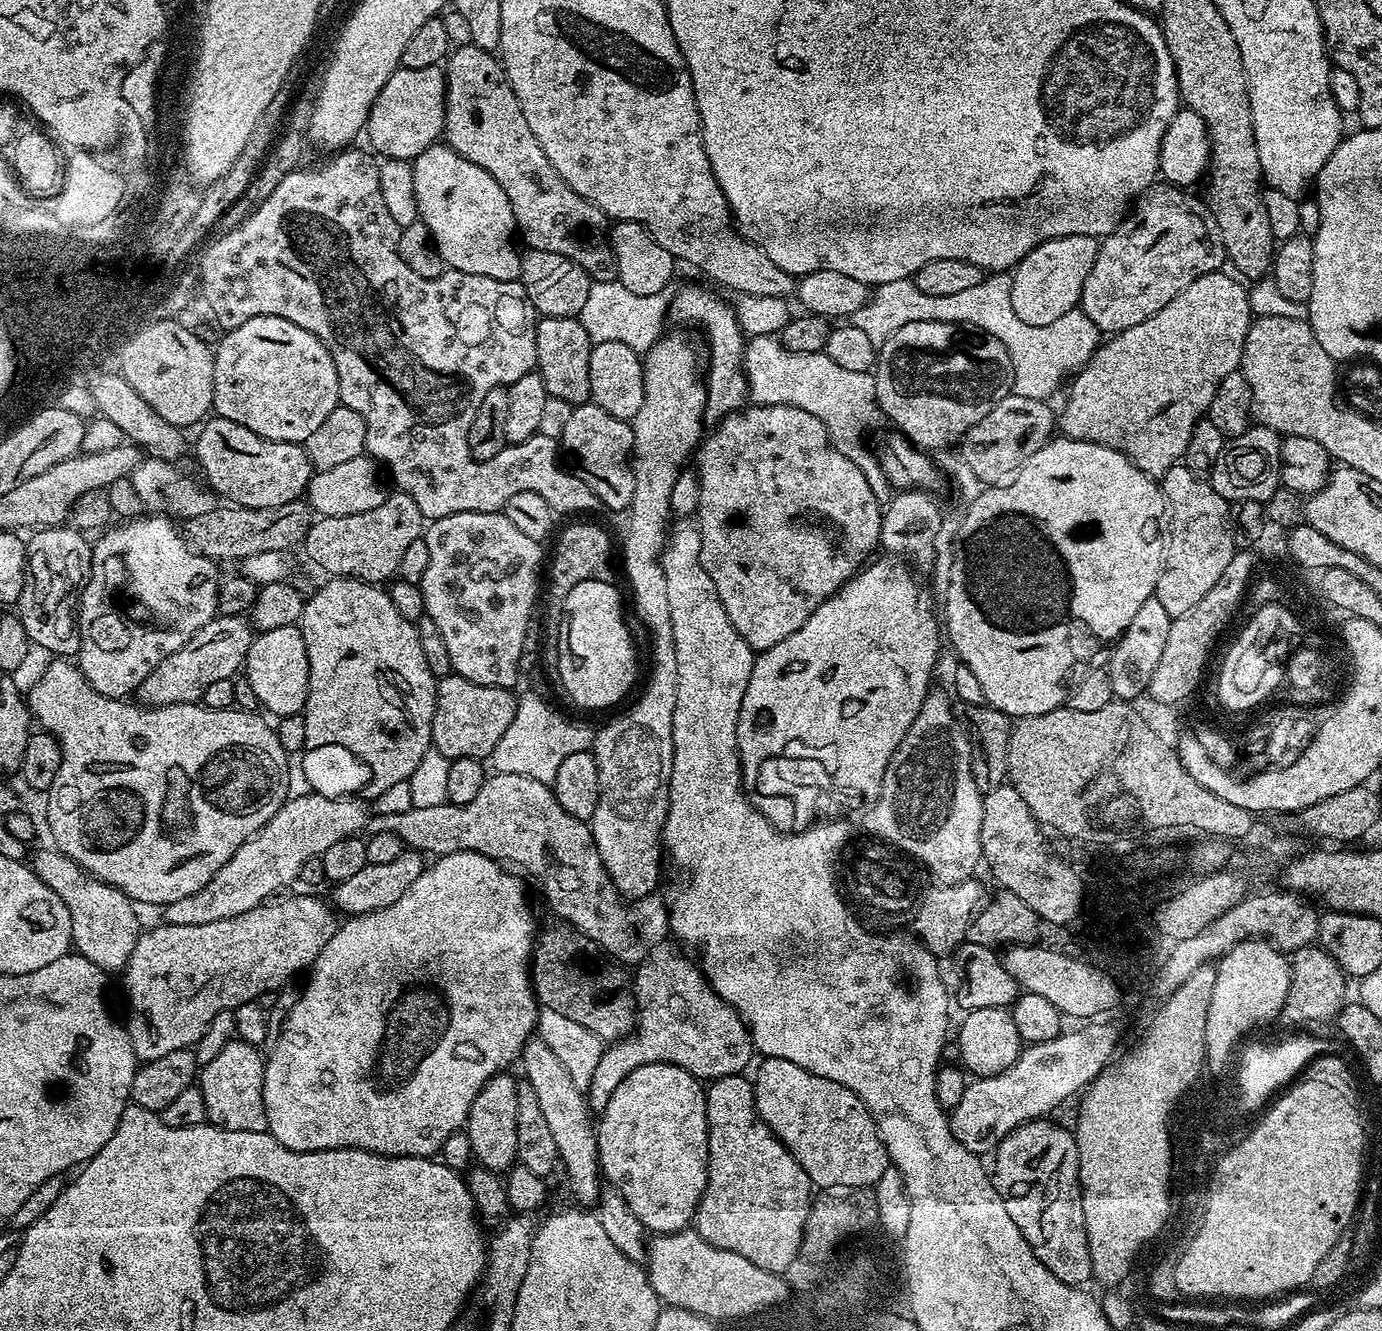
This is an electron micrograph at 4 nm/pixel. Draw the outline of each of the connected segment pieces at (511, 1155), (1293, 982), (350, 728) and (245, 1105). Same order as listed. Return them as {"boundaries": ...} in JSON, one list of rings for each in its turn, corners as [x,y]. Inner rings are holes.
{"boundaries":[[[[503,1072],[483,1084],[482,1090],[471,1103],[464,1127],[470,1138],[473,1159],[481,1167],[497,1174],[507,1171],[517,1161],[517,1094],[520,1088],[510,1075]]],[[[1319,943],[1307,944],[1297,952],[1291,953],[1290,963],[1292,966],[1292,977],[1290,978],[1290,988],[1286,990],[1286,1002],[1280,1011],[1280,1020],[1288,1024],[1324,1024],[1335,1021],[1340,1012],[1344,1009],[1348,992],[1349,977],[1338,966],[1338,962],[1327,950],[1320,947]]],[[[348,576],[332,578],[317,590],[313,596],[309,595],[304,602],[304,609],[300,615],[298,625],[302,638],[306,642],[306,658],[310,662],[310,686],[308,687],[308,697],[306,706],[302,713],[306,722],[306,742],[305,749],[318,746],[344,746],[356,755],[372,771],[372,780],[366,789],[367,795],[380,796],[383,792],[391,790],[395,784],[403,785],[409,781],[418,770],[419,763],[422,762],[423,755],[432,748],[432,723],[434,722],[434,710],[436,709],[436,685],[437,677],[432,675],[430,666],[426,666],[426,657],[422,655],[422,642],[418,642],[418,630],[413,621],[402,618],[398,614],[394,602],[390,602],[387,591],[383,587],[367,584],[364,580],[351,580]]],[[[234,1038],[218,1055],[198,1072],[198,1087],[202,1102],[206,1106],[207,1123],[226,1130],[243,1132],[267,1132],[266,1106],[262,1098],[264,1085],[264,1061],[261,1049],[255,1044],[247,1044]]]]}

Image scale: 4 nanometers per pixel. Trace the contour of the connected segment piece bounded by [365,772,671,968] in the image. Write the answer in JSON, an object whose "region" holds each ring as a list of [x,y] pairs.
{"region":[[[496,772],[485,779],[477,797],[466,804],[451,804],[446,801],[440,806],[429,808],[410,806],[402,812],[373,813],[368,821],[372,823],[372,826],[365,826],[365,833],[368,836],[376,833],[396,833],[413,851],[424,854],[434,852],[432,854],[439,857],[458,852],[482,853],[519,871],[524,870],[544,888],[544,896],[559,921],[574,925],[582,934],[586,934],[591,941],[599,945],[609,959],[623,964],[626,968],[635,968],[639,965],[650,950],[656,945],[665,943],[671,933],[668,904],[656,900],[655,893],[631,901],[629,907],[624,906],[623,901],[614,902],[616,891],[601,862],[591,825],[587,821],[574,818],[572,814],[562,809],[562,804],[558,802],[551,785],[537,782],[526,775]]]}

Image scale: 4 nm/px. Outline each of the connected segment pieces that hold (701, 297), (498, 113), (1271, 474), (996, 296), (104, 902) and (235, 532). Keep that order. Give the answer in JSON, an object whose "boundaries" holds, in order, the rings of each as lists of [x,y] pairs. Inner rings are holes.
{"boundaries":[[[[688,284],[685,288],[682,286],[676,288],[676,297],[670,302],[668,307],[668,320],[676,324],[693,324],[696,328],[704,331],[704,336],[708,339],[708,360],[706,356],[706,387],[708,390],[708,407],[706,409],[709,417],[723,418],[730,412],[735,412],[745,407],[747,398],[750,396],[750,380],[746,375],[744,377],[744,343],[746,337],[744,331],[738,326],[736,309],[731,303],[728,304],[719,296],[719,291],[711,287],[703,288],[700,284]]],[[[474,43],[461,44],[447,57],[446,75],[448,97],[443,139],[459,156],[474,162],[474,166],[482,166],[482,170],[486,170],[490,178],[502,186],[522,240],[524,236],[525,245],[528,248],[550,250],[578,262],[578,266],[582,266],[582,270],[586,270],[594,282],[616,279],[616,259],[612,253],[609,217],[605,216],[601,208],[579,196],[564,181],[562,174],[550,166],[550,158],[546,158],[542,146],[538,146],[538,138],[534,138],[534,130],[530,130],[530,125],[526,123],[526,114],[522,114],[522,106],[504,72],[503,63],[489,49],[480,48]]],[[[1250,426],[1242,435],[1229,439],[1225,443],[1222,454],[1218,454],[1218,462],[1214,462],[1210,473],[1210,483],[1222,498],[1229,502],[1238,500],[1269,500],[1280,482],[1280,441],[1279,432]]],[[[1008,272],[985,275],[984,280],[978,282],[978,286],[961,290],[958,294],[922,294],[922,290],[918,290],[915,279],[912,278],[877,284],[870,299],[862,306],[862,310],[855,312],[854,322],[859,328],[866,330],[870,342],[877,346],[884,344],[886,338],[890,338],[890,334],[894,334],[894,330],[902,330],[902,326],[906,326],[910,322],[938,322],[941,320],[951,324],[958,323],[980,328],[986,334],[994,334],[994,338],[998,338],[998,342],[1002,342],[1002,346],[1006,346],[1006,354],[1010,354],[1012,363],[1013,393],[1022,398],[1034,398],[1048,402],[1053,399],[1051,396],[1059,390],[1060,383],[1062,383],[1062,388],[1070,374],[1083,368],[1084,363],[1096,353],[1102,343],[1102,333],[1098,326],[1094,326],[1094,322],[1090,322],[1090,318],[1086,318],[1086,314],[1081,312],[1079,307],[1074,307],[1066,314],[1062,314],[1062,318],[1050,322],[1050,326],[1026,326],[1026,322],[1022,322],[1022,318],[1018,318],[1018,314],[1014,314],[1014,306],[1010,306],[1011,285],[1012,278]]],[[[55,847],[40,848],[36,857],[30,860],[30,867],[42,883],[50,886],[58,898],[70,910],[72,923],[72,948],[85,956],[94,966],[104,969],[105,973],[119,973],[128,963],[136,945],[136,938],[142,931],[140,920],[136,917],[137,905],[122,890],[105,880],[99,880],[91,872],[75,864],[65,852]]],[[[303,499],[286,502],[286,506],[269,508],[241,508],[239,506],[219,506],[209,513],[190,517],[183,521],[182,535],[193,552],[217,562],[234,560],[241,562],[251,555],[263,551],[292,550],[303,541],[310,530],[314,513],[312,507]]]]}

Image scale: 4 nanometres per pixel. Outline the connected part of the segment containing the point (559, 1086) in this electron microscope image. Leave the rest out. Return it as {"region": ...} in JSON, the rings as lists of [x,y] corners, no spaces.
{"region":[[[529,1038],[520,1051],[519,1067],[524,1067],[524,1076],[528,1079],[527,1087],[538,1098],[538,1107],[542,1109],[542,1118],[550,1126],[550,1135],[554,1137],[554,1146],[562,1161],[562,1172],[568,1175],[568,1188],[577,1205],[592,1206],[600,1199],[602,1173],[600,1155],[596,1145],[596,1130],[590,1117],[590,1109],[585,1093],[574,1086],[574,1078],[566,1074],[566,1066],[558,1062],[558,1054],[538,1038]]]}

